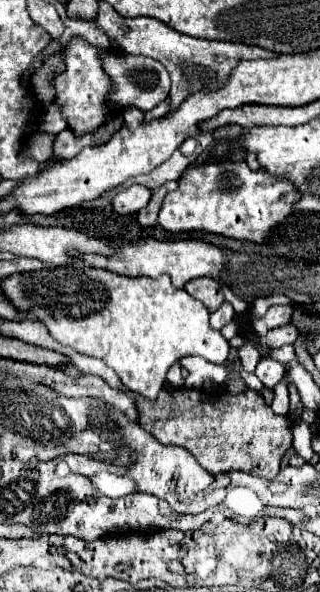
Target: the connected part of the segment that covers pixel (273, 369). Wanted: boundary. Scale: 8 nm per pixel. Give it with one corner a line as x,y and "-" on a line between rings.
265,358
257,364
257,370
255,370
257,378
263,382
265,388
275,388
283,376
285,376
285,368
281,370
281,364
277,360
271,360
271,358

